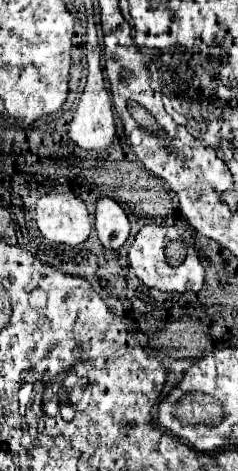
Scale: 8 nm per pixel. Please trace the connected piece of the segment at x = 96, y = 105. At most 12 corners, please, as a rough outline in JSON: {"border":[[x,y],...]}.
{"border":[[86,79],[68,137],[80,149],[114,141],[112,99]]}

